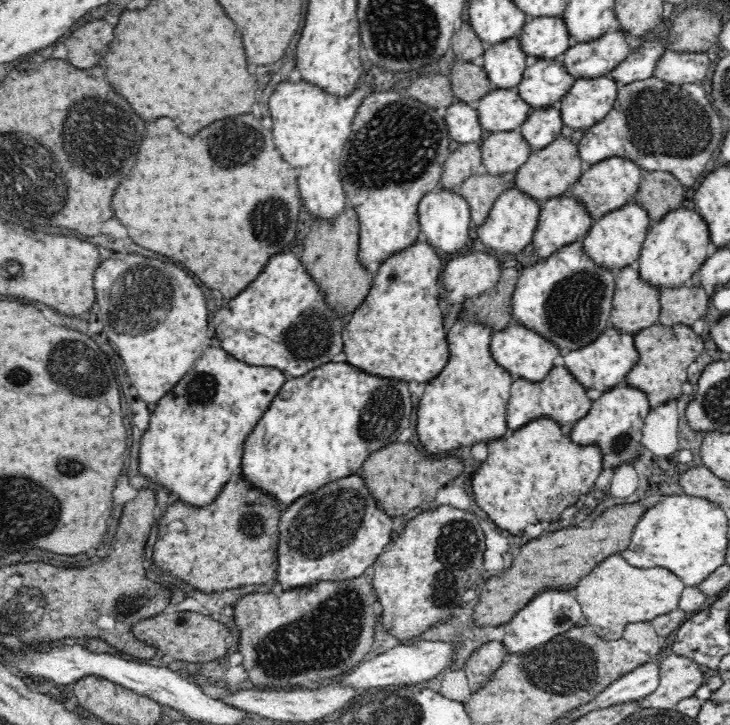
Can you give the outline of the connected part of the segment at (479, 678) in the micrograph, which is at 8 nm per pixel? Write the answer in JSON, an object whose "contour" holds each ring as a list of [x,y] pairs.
{"contour":[[[497,641],[482,644],[466,660],[464,665],[469,687],[475,691],[507,658],[506,647]]]}

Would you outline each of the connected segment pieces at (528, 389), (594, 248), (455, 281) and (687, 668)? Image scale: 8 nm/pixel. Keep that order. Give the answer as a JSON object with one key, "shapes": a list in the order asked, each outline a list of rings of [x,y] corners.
{"shapes":[[[[566,365],[554,366],[548,376],[544,377],[544,380],[532,381],[526,377],[518,377],[512,383],[511,395],[507,402],[507,427],[511,432],[542,415],[554,418],[565,427],[571,427],[581,417],[588,414],[592,398],[593,396],[587,393],[587,389]]],[[[629,201],[612,212],[605,213],[600,220],[594,221],[585,237],[582,238],[583,248],[592,260],[600,265],[606,265],[611,272],[616,273],[625,265],[636,262],[641,255],[641,248],[652,220],[647,209],[638,201]]],[[[488,249],[450,258],[442,273],[446,305],[462,305],[468,298],[494,288],[503,269],[497,257],[494,249]]],[[[665,653],[658,664],[657,688],[638,701],[638,708],[674,709],[680,700],[694,696],[704,684],[704,672],[692,659]]]]}

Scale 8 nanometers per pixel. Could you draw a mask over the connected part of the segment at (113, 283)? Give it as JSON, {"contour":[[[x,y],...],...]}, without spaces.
{"contour":[[[140,254],[104,260],[94,284],[104,330],[118,346],[132,386],[144,402],[158,402],[205,352],[208,308],[200,286],[178,266]]]}

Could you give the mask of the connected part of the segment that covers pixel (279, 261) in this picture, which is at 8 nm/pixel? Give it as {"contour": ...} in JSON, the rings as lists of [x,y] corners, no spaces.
{"contour":[[[276,254],[270,258],[264,272],[244,290],[232,298],[216,318],[215,343],[226,349],[236,360],[250,365],[274,365],[288,378],[304,376],[304,373],[332,362],[343,351],[343,331],[351,315],[338,313],[326,299],[326,291],[320,289],[318,281],[311,276],[303,262],[292,254]]]}

